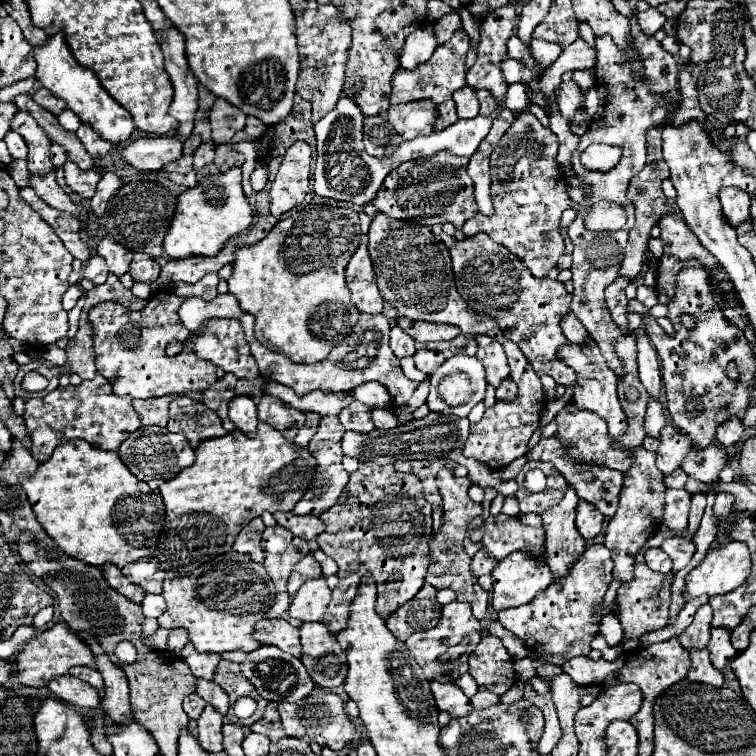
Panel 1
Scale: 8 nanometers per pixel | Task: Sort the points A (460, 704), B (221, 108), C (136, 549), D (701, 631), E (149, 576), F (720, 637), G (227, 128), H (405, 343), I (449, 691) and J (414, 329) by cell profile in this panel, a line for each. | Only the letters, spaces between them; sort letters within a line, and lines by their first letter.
A I
B G
C
D
E
F
H
J

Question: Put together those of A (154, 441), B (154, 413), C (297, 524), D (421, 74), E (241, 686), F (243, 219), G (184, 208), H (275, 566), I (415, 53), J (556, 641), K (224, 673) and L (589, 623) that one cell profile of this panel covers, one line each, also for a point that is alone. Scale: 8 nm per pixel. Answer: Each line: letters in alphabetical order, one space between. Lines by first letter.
A
B
C
D
E K
F G
H
I
J L

